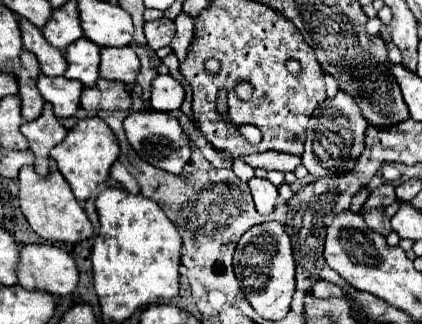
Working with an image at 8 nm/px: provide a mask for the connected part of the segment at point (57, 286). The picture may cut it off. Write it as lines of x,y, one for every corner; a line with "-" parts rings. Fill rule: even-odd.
25,245
19,257
19,283
27,291
67,297
79,285
75,259
55,245

